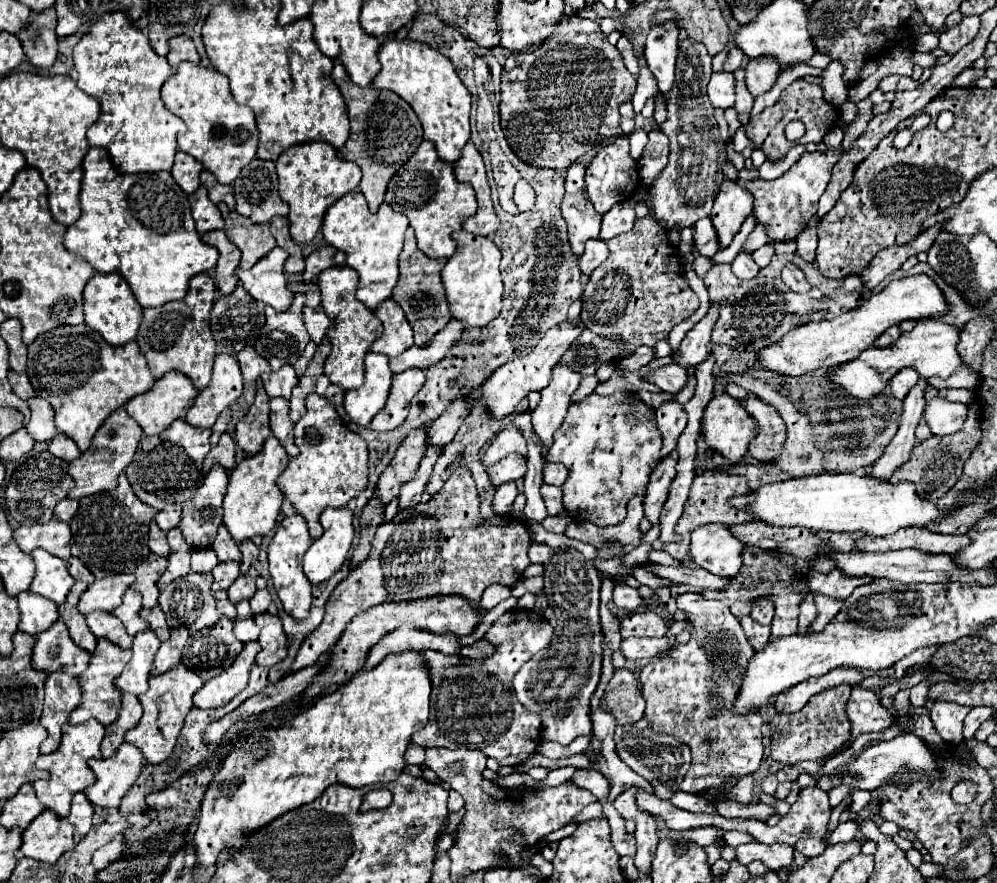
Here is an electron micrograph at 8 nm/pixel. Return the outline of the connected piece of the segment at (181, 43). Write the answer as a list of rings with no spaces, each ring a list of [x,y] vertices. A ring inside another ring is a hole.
[[[181,34],[181,36],[175,36],[173,40],[169,40],[169,54],[167,54],[167,60],[173,68],[173,72],[177,70],[177,66],[185,60],[189,62],[199,62],[199,54],[195,50],[195,44],[191,40],[191,36],[187,34]]]

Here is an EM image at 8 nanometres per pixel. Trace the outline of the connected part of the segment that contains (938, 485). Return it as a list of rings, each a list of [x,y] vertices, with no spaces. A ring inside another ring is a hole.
[[[969,416],[959,432],[949,436],[931,436],[929,440],[917,444],[911,452],[911,458],[891,476],[891,482],[893,484],[911,482],[915,484],[915,490],[921,498],[935,502],[953,488],[955,480],[961,476],[961,468],[965,460],[971,456],[973,448],[979,444],[979,438],[981,438],[981,428],[977,424],[977,416]]]

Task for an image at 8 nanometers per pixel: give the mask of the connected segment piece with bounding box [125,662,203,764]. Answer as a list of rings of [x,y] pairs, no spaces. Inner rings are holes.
[[[183,662],[175,664],[173,668],[169,668],[159,676],[151,676],[149,690],[139,696],[139,702],[143,706],[143,718],[133,730],[125,732],[125,740],[129,744],[135,744],[143,752],[145,760],[151,764],[161,764],[163,760],[167,760],[175,748],[177,736],[183,728],[183,720],[193,706],[191,698],[201,686],[203,686],[203,680]]]

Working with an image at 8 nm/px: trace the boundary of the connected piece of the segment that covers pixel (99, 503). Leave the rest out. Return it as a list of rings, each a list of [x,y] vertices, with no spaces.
[[[119,476],[119,486],[113,492],[103,492],[79,500],[79,510],[69,522],[73,538],[71,552],[79,558],[95,578],[111,576],[119,572],[135,572],[137,564],[149,556],[147,532],[157,510],[137,500],[127,476]]]

